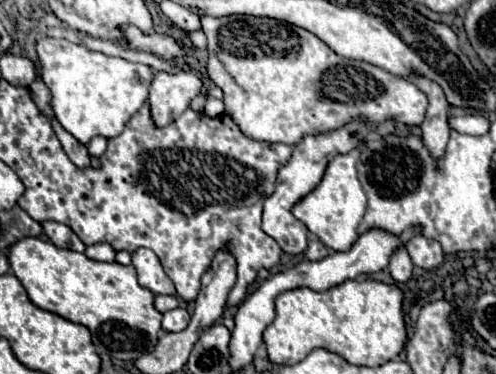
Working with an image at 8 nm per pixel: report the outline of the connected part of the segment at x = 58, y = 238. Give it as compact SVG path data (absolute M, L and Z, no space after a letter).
M45 221L43 231L53 241L53 245L59 245L63 249L75 249L79 253L85 253L85 249L87 249L85 243L79 241L79 237L75 233L71 233L71 229L67 229L67 225L63 225L63 223Z

